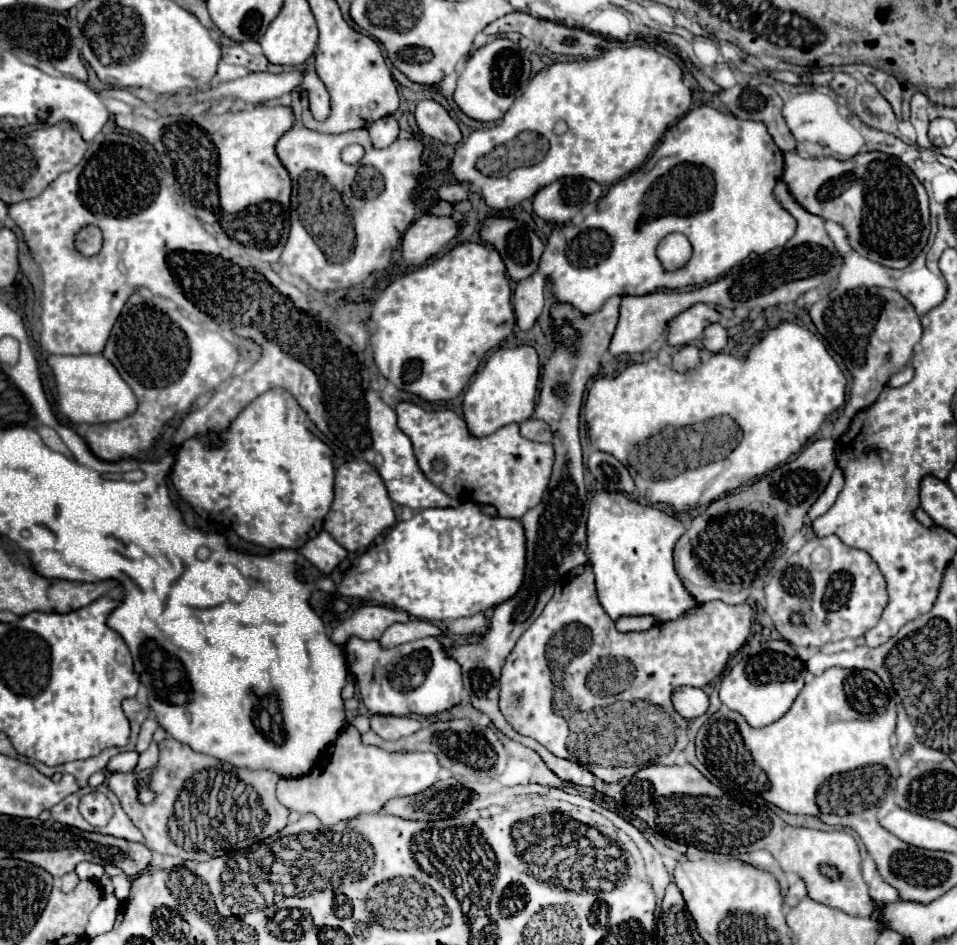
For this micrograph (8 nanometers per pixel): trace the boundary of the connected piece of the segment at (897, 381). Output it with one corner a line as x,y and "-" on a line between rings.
906,365
902,371
898,371
896,375
892,375
892,377
888,379
888,387
902,387
904,383
908,383
908,381
912,379
912,375
914,375
912,365

